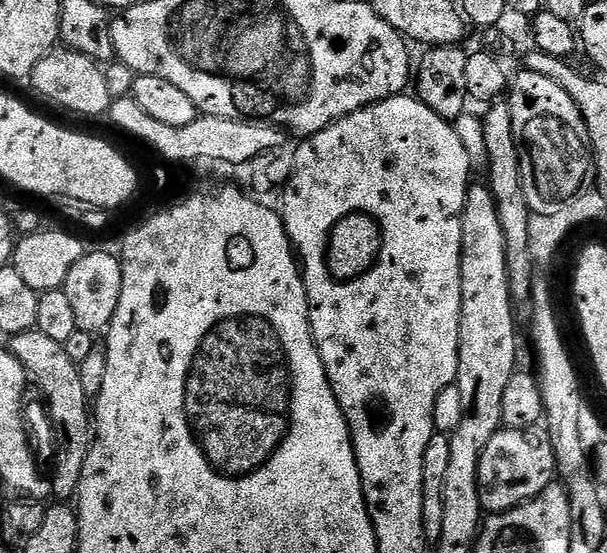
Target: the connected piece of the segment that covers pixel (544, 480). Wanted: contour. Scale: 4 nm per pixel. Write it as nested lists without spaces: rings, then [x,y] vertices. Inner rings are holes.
[[[502,428],[481,453],[477,468],[477,490],[481,496],[482,510],[493,515],[503,513],[516,505],[533,500],[545,488],[554,484],[556,459],[548,440],[532,441],[525,436],[529,435],[520,429]]]

